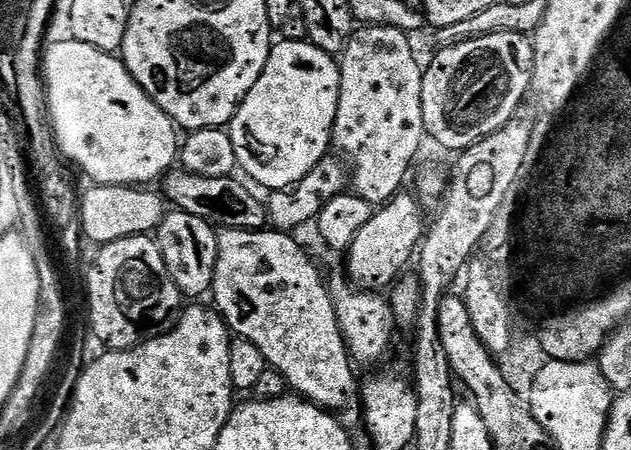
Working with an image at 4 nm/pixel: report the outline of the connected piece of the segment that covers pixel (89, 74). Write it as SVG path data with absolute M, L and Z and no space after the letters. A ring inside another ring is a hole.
M65 38L66 40L58 40L54 45L47 47L44 52L42 61L42 71L44 73L44 83L46 86L46 103L50 106L50 125L54 128L54 141L58 143L58 150L63 157L75 169L78 168L84 175L94 184L124 184L127 186L146 186L149 180L161 181L175 167L176 161L180 156L180 135L179 129L176 127L174 120L168 118L168 114L164 114L164 110L160 110L160 106L156 106L156 102L152 102L152 98L148 96L146 91L132 78L132 74L126 69L126 65L122 63L117 55L109 52L101 52L96 50L96 46L88 46L84 42L73 38Z

